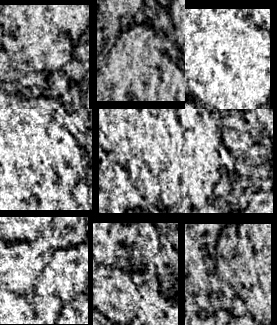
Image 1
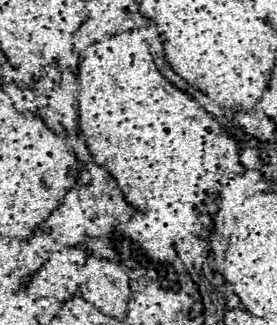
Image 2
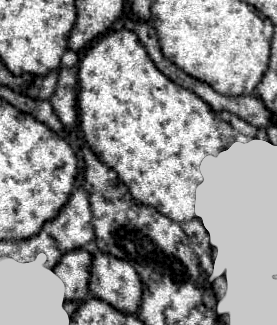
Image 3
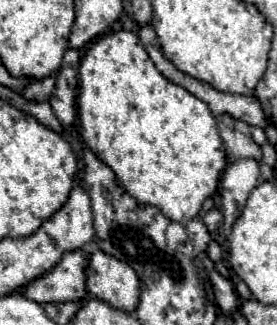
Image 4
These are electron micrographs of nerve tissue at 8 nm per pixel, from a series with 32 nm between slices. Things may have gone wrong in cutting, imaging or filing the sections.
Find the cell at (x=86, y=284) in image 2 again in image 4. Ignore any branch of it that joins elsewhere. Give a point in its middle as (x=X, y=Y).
(x=115, y=282)

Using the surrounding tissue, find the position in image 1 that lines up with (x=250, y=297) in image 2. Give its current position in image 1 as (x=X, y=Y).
(x=255, y=304)

